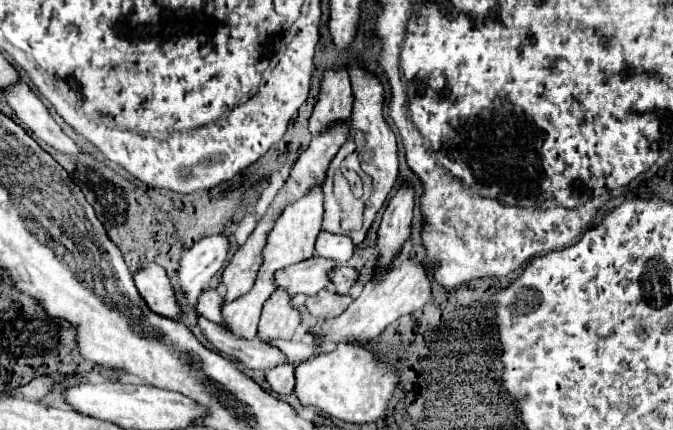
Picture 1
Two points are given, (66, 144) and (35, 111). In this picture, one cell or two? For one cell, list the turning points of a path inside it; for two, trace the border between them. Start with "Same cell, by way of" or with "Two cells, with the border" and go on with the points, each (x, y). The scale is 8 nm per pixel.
Same cell, by way of (50, 138)

